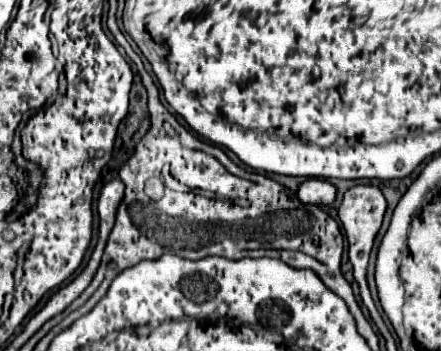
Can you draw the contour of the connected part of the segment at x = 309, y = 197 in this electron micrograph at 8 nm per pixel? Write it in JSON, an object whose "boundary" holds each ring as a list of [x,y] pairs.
{"boundary":[[[310,178],[300,184],[298,198],[308,204],[332,204],[336,200],[336,186],[322,178]]]}

